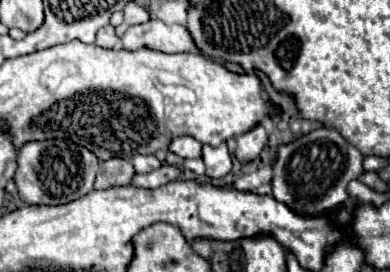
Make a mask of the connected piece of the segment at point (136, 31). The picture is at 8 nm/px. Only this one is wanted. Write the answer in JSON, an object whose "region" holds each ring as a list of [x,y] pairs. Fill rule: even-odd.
{"region":[[[149,20],[145,24],[131,26],[123,36],[121,44],[125,50],[151,48],[159,52],[199,52],[191,42],[185,26],[165,24],[161,20]]]}

